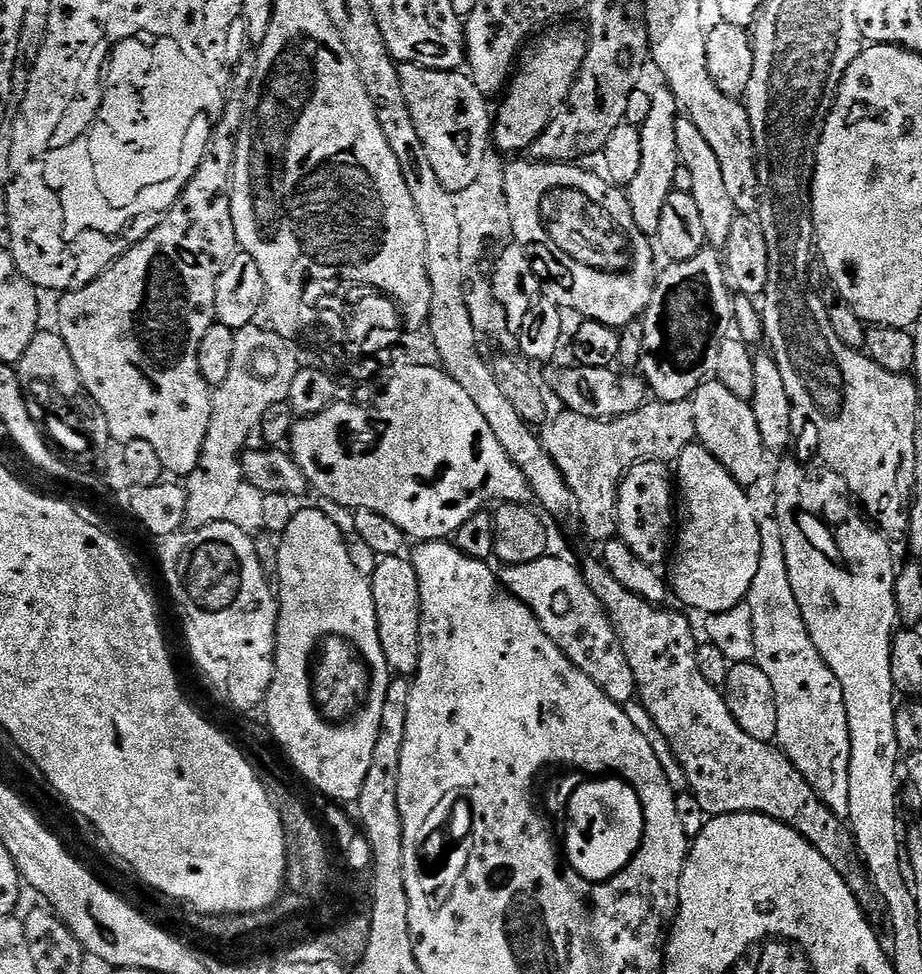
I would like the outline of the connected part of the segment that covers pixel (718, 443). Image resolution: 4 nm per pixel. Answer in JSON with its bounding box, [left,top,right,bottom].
[690,378,766,486]

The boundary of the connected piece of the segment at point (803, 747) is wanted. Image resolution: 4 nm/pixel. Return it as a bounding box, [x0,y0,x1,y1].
[746,518,850,818]

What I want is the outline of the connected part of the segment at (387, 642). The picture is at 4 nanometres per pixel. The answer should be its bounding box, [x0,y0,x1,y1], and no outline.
[370,555,420,678]

